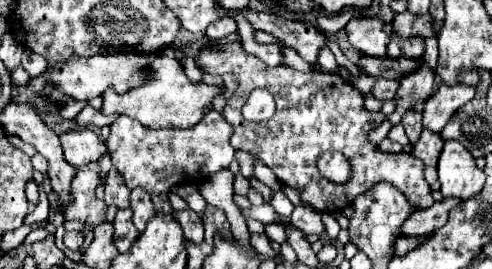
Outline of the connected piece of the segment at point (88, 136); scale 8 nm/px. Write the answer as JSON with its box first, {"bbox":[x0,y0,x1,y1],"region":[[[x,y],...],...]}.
{"bbox":[60,128,108,168],"region":[[[90,128],[70,130],[60,136],[60,142],[66,162],[74,168],[96,162],[102,154],[108,152],[104,140],[100,140],[98,134],[94,134]]]}

